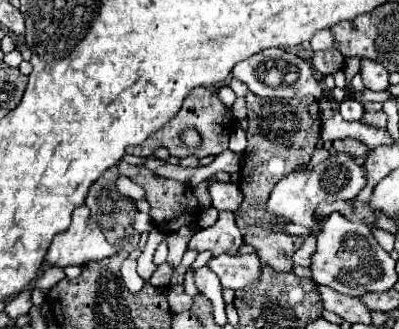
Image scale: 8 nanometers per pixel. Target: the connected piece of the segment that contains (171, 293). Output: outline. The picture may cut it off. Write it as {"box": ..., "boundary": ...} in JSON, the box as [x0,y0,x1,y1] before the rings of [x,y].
{"box":[167,285,193,313],"boundary":[[[172,285],[167,287],[167,299],[172,313],[189,311],[193,304],[191,296],[185,293],[182,285]]]}

